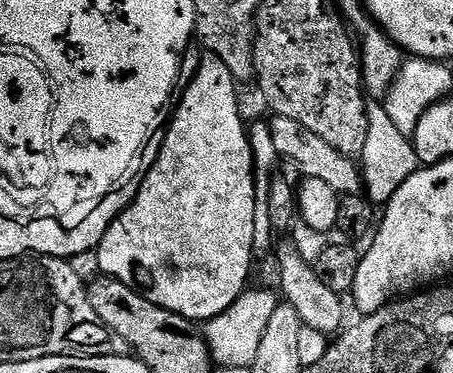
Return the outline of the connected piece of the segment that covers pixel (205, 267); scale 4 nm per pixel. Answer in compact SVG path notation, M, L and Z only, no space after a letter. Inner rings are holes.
M209 52L203 55L182 94L174 119L169 119L165 127L154 167L152 162L137 183L134 199L115 217L96 248L98 266L102 269L99 271L105 277L148 292L152 304L168 308L168 312L176 312L195 324L205 324L220 316L246 293L250 265L254 262L258 210L260 214L260 190L258 194L254 183L254 150L238 107L239 83L220 56Z

